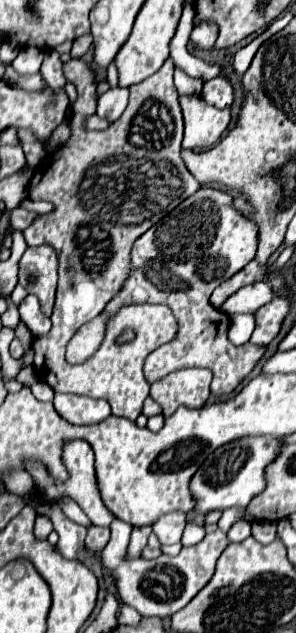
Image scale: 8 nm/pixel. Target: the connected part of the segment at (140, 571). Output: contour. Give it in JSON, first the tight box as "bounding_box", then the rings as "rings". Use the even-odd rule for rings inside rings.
{"bounding_box":[102,519,228,617],"rings":[[[114,519],[110,525],[112,537],[108,545],[102,551],[102,563],[104,567],[114,575],[118,585],[118,597],[134,607],[142,617],[170,617],[176,611],[180,611],[184,605],[190,603],[190,599],[212,579],[214,565],[218,557],[224,551],[224,545],[228,545],[226,533],[220,529],[214,533],[208,533],[198,545],[194,547],[182,547],[182,551],[176,557],[160,555],[158,559],[132,559],[126,561],[124,553],[130,541],[132,527],[120,519]]]}

